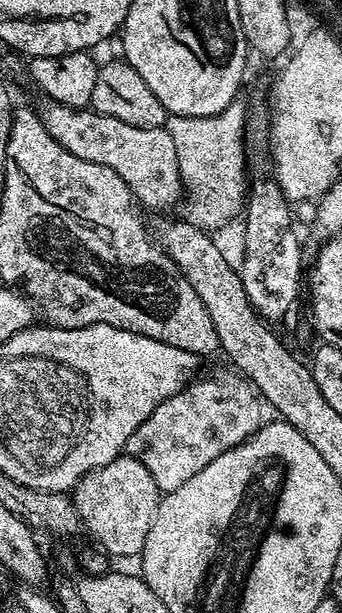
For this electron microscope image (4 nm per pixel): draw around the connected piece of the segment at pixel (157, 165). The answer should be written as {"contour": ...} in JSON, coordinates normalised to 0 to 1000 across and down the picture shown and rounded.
{"contour":[[[178,166],[129,170],[111,184],[135,215],[193,241],[216,248],[228,261],[263,261],[263,268],[298,268],[298,274],[333,274],[383,307],[412,338],[436,336],[456,346],[491,346],[532,323],[532,299],[520,274],[520,248],[509,248],[509,228],[480,206],[415,209],[368,202],[333,189],[298,188],[266,176],[196,173]]]}

